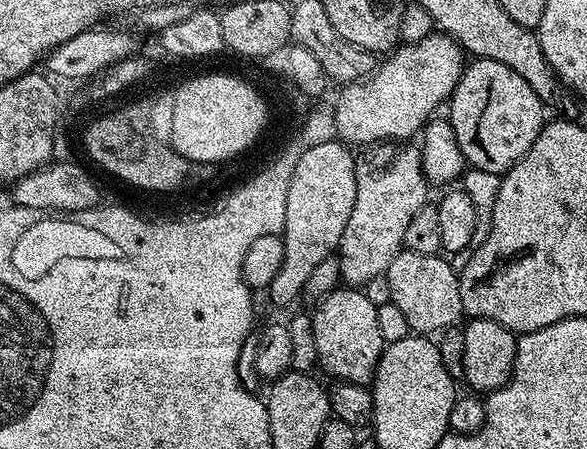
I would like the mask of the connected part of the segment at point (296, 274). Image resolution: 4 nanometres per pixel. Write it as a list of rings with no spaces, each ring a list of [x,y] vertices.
[[[334,142],[313,145],[301,153],[289,181],[289,197],[285,197],[285,225],[281,232],[285,257],[277,277],[273,277],[269,294],[275,303],[291,303],[304,292],[309,273],[321,261],[337,251],[337,233],[343,230],[355,200],[355,173],[350,166],[335,163]]]

